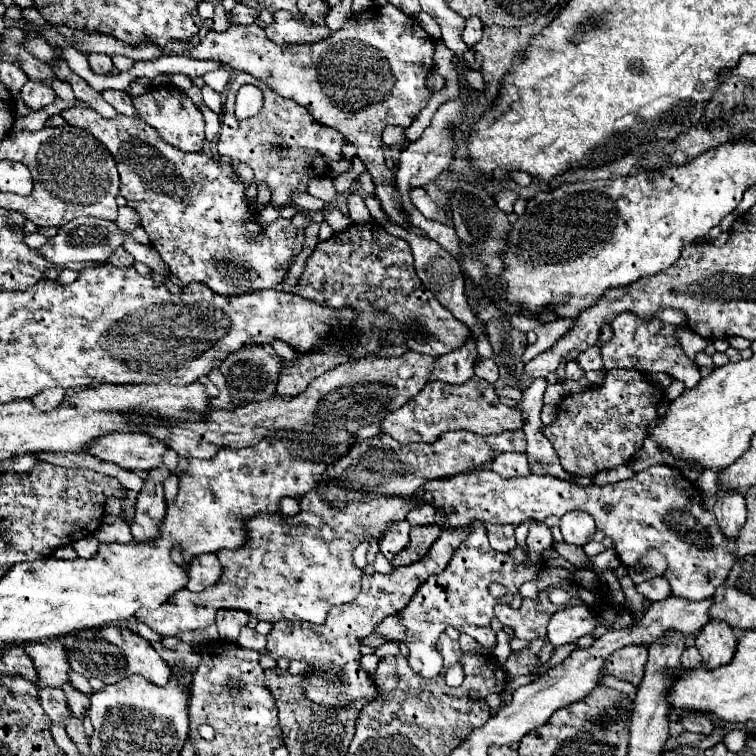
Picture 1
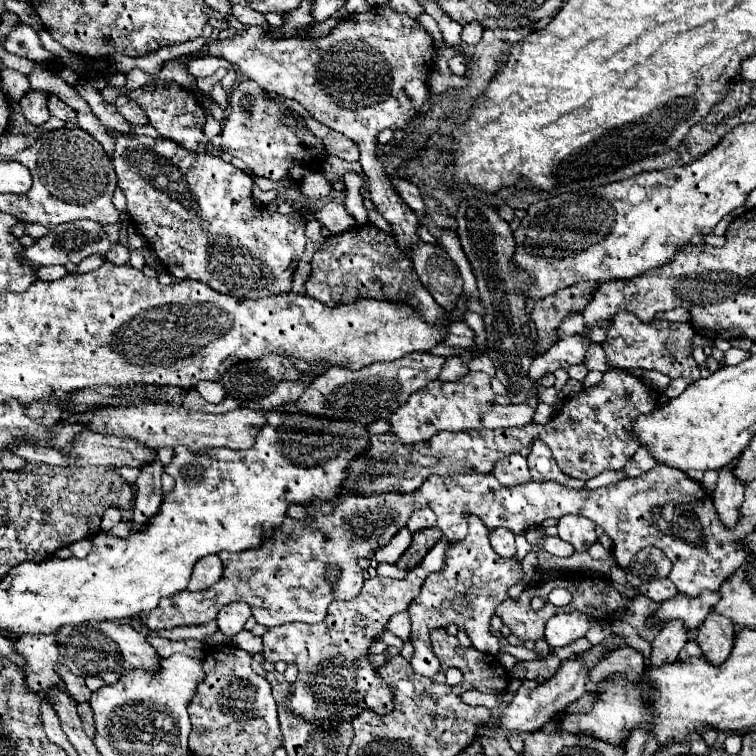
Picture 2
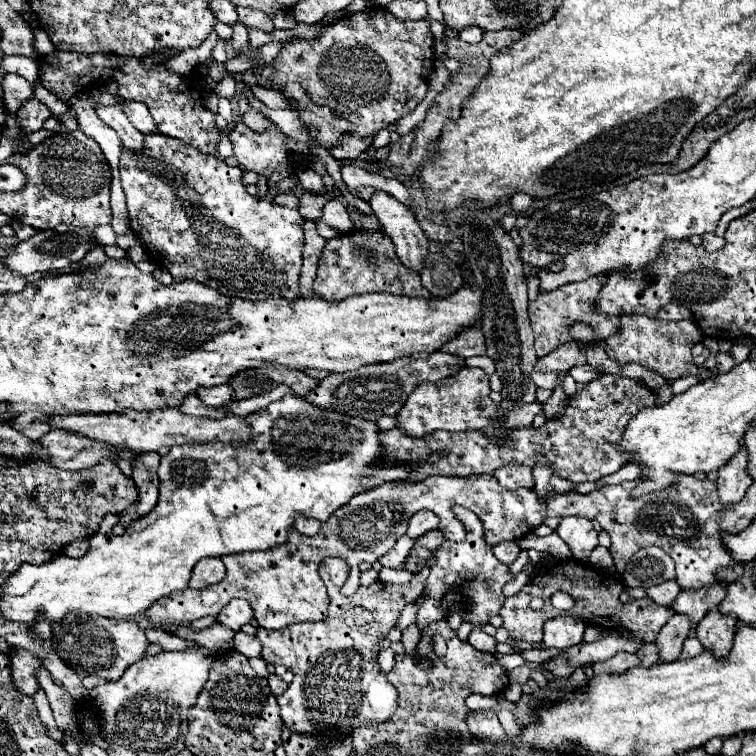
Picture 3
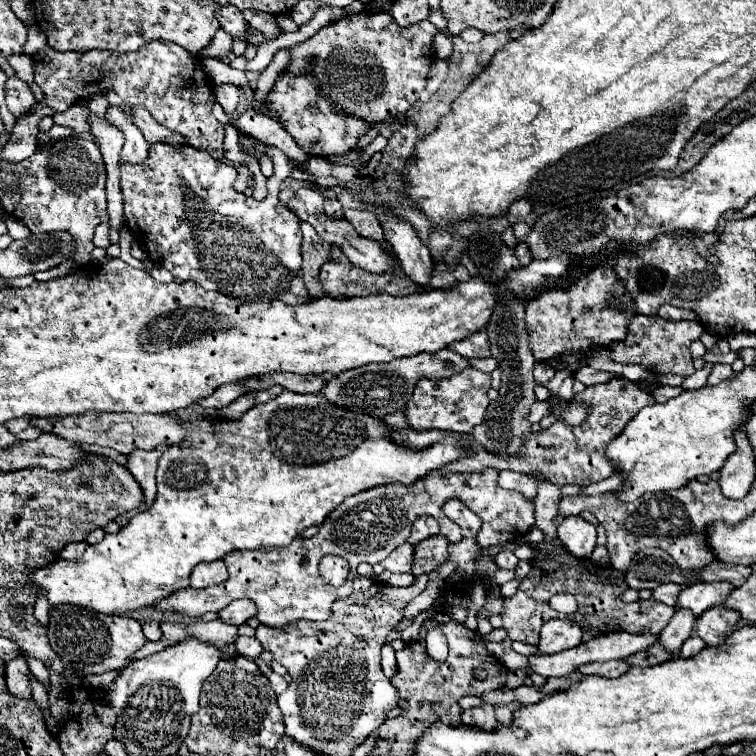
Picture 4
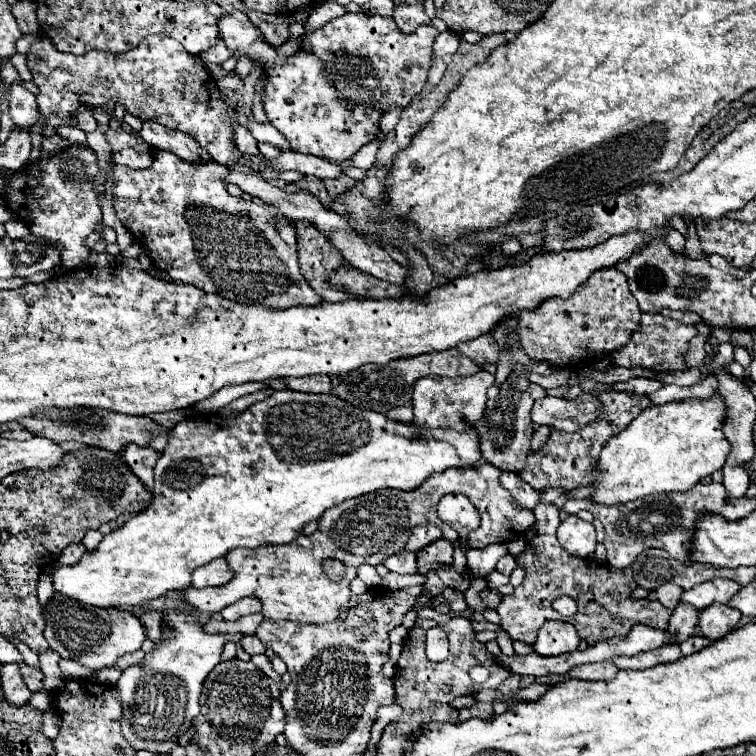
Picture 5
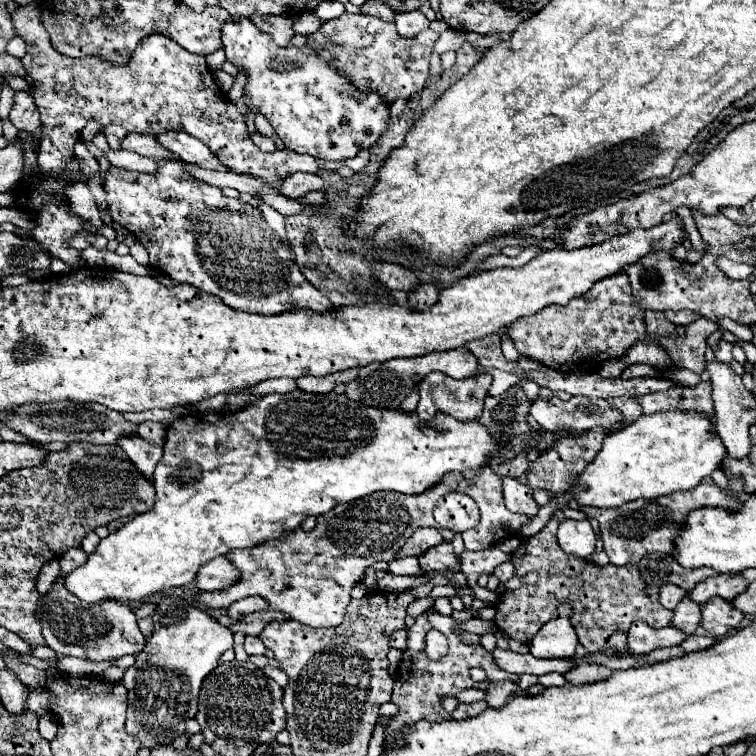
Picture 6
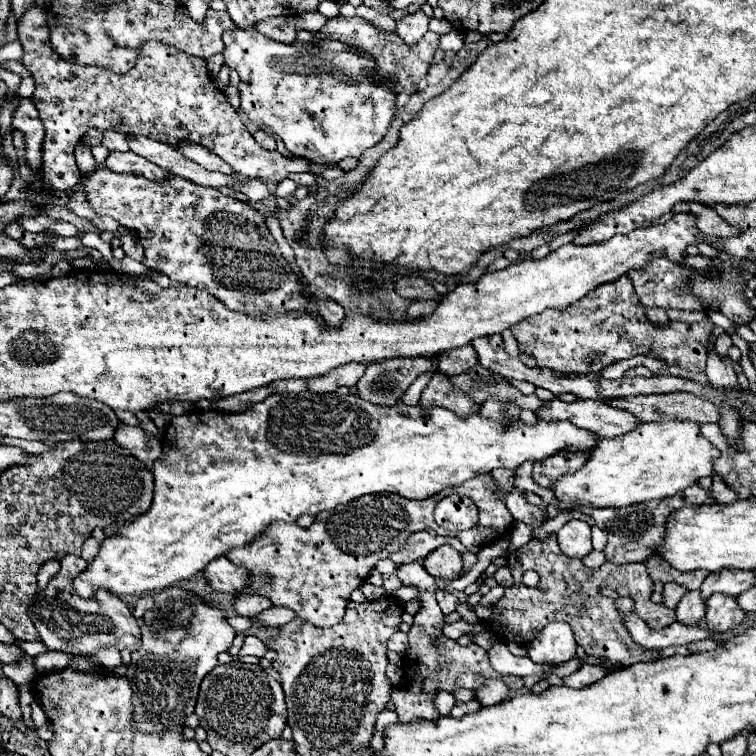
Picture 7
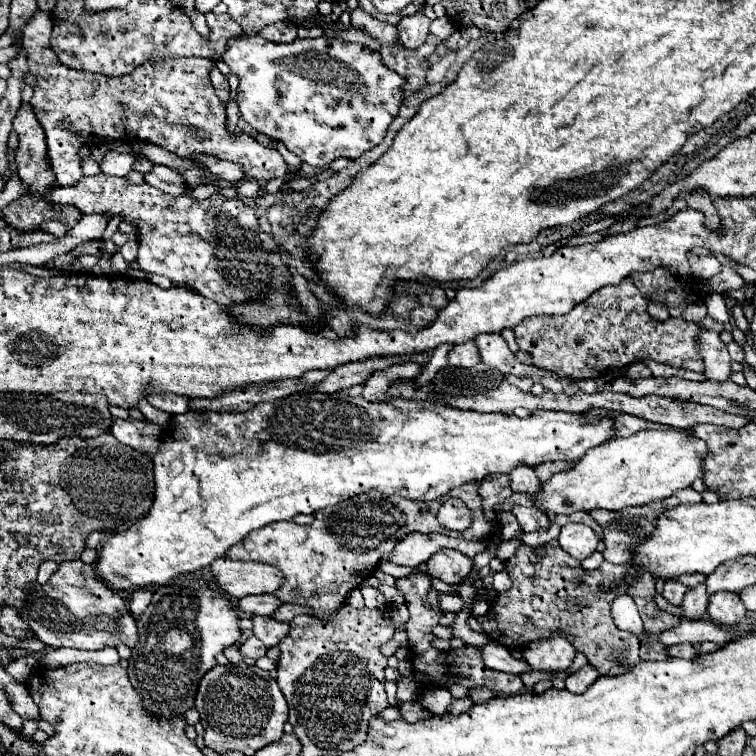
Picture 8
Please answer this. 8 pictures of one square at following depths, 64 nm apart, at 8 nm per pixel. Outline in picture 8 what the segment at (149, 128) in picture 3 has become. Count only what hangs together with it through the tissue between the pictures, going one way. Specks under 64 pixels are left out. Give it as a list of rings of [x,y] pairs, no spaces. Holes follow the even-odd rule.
[[[200,156],[198,162],[206,164],[208,170],[232,184],[238,184],[242,182],[246,176],[244,176],[244,170],[240,168],[240,164],[232,164],[232,162],[226,162],[226,160],[218,160],[214,156]]]

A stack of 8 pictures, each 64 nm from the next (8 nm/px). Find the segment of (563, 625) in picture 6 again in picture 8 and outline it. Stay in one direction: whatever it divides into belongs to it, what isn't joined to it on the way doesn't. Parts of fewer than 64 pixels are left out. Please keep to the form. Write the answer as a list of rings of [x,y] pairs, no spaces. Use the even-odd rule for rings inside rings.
[[[560,634],[552,636],[550,640],[536,640],[524,648],[524,662],[532,670],[542,672],[562,672],[568,670],[568,666],[574,660],[574,646]]]

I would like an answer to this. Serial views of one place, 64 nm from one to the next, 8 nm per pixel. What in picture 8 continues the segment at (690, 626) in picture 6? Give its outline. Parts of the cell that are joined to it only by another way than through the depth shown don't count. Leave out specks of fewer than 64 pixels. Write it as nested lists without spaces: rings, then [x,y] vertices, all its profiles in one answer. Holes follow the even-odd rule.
[[[698,584],[696,588],[690,588],[686,592],[686,598],[684,598],[684,604],[682,604],[686,618],[690,618],[690,620],[704,618],[706,606],[708,606],[708,594],[706,594],[704,584]]]

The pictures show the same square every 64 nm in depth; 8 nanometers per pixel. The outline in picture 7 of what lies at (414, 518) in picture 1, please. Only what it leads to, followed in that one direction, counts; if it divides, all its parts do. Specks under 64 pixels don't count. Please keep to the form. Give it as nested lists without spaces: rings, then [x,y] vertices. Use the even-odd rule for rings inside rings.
[[[422,530],[422,532],[414,532],[412,536],[408,536],[408,540],[404,542],[404,546],[400,546],[400,550],[392,556],[388,556],[392,562],[396,564],[410,564],[410,562],[418,562],[424,560],[432,550],[436,550],[438,546],[446,544],[444,536],[438,536],[432,530]]]

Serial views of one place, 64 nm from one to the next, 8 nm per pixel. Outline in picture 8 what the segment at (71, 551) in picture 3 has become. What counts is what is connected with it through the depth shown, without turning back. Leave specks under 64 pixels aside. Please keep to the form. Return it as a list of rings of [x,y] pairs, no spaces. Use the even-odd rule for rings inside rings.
[[[82,560],[60,562],[50,580],[28,596],[28,604],[20,608],[20,618],[30,624],[34,634],[46,646],[52,648],[102,650],[118,644],[134,648],[138,642],[136,620],[128,612],[124,598],[106,584],[100,584],[94,568]]]

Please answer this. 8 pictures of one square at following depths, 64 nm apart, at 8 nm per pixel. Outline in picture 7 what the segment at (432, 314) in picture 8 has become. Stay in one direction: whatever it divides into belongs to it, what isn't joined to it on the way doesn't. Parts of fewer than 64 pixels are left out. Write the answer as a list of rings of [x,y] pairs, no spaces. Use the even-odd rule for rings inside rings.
[[[414,300],[408,308],[408,316],[410,320],[420,320],[424,316],[430,316],[436,310],[436,302],[424,302],[424,300]]]

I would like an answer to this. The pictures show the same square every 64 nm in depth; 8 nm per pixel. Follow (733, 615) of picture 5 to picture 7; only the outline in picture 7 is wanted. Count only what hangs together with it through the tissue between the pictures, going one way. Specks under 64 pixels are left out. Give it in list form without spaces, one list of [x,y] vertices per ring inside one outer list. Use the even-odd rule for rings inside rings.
[[[710,596],[706,600],[706,624],[712,632],[728,632],[740,626],[746,612],[732,596]]]

